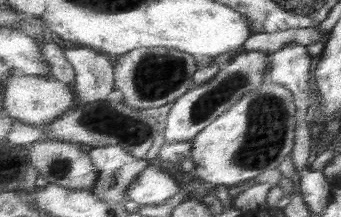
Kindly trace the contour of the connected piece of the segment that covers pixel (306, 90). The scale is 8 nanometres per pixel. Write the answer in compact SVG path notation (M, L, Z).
M300 44L287 45L278 52L271 52L272 62L268 79L287 85L295 95L299 113L299 123L306 121L310 109L310 79L312 79L312 61L308 47Z

